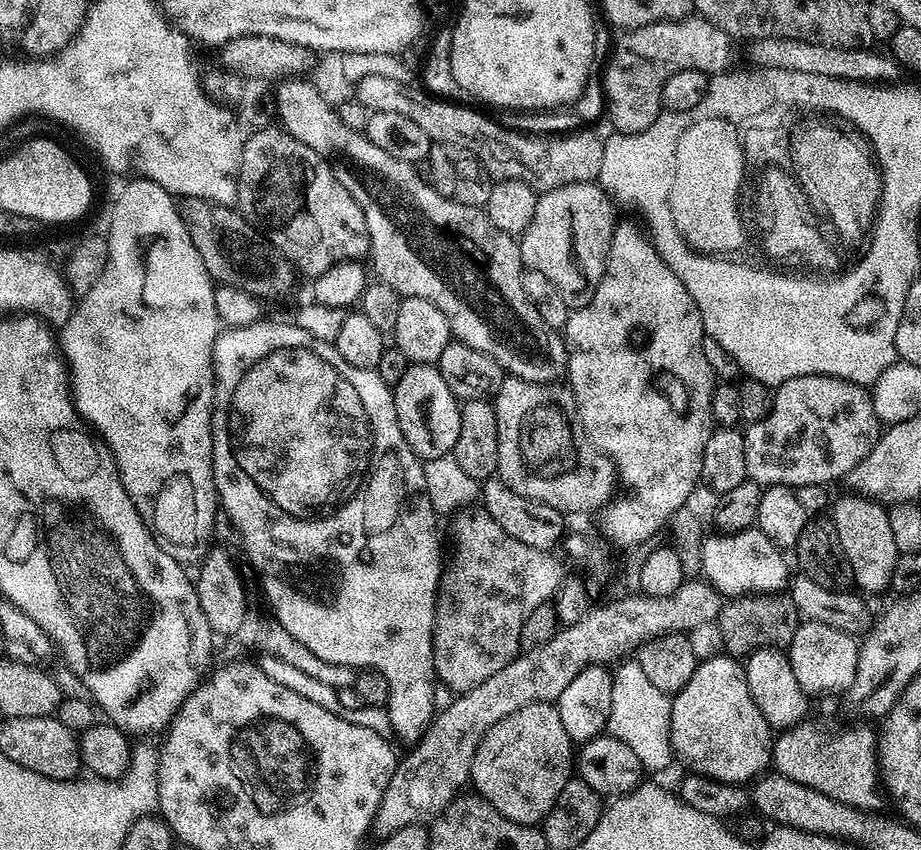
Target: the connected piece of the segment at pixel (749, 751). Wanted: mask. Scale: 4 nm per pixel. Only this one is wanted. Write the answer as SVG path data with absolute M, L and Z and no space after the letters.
M725 654L699 661L694 674L690 674L690 682L686 682L686 686L682 686L682 690L671 697L671 701L672 751L692 767L689 769L695 775L743 785L745 782L755 781L772 764L774 732L768 727L766 718L762 718L762 710L758 710L750 694L744 664L739 659Z

